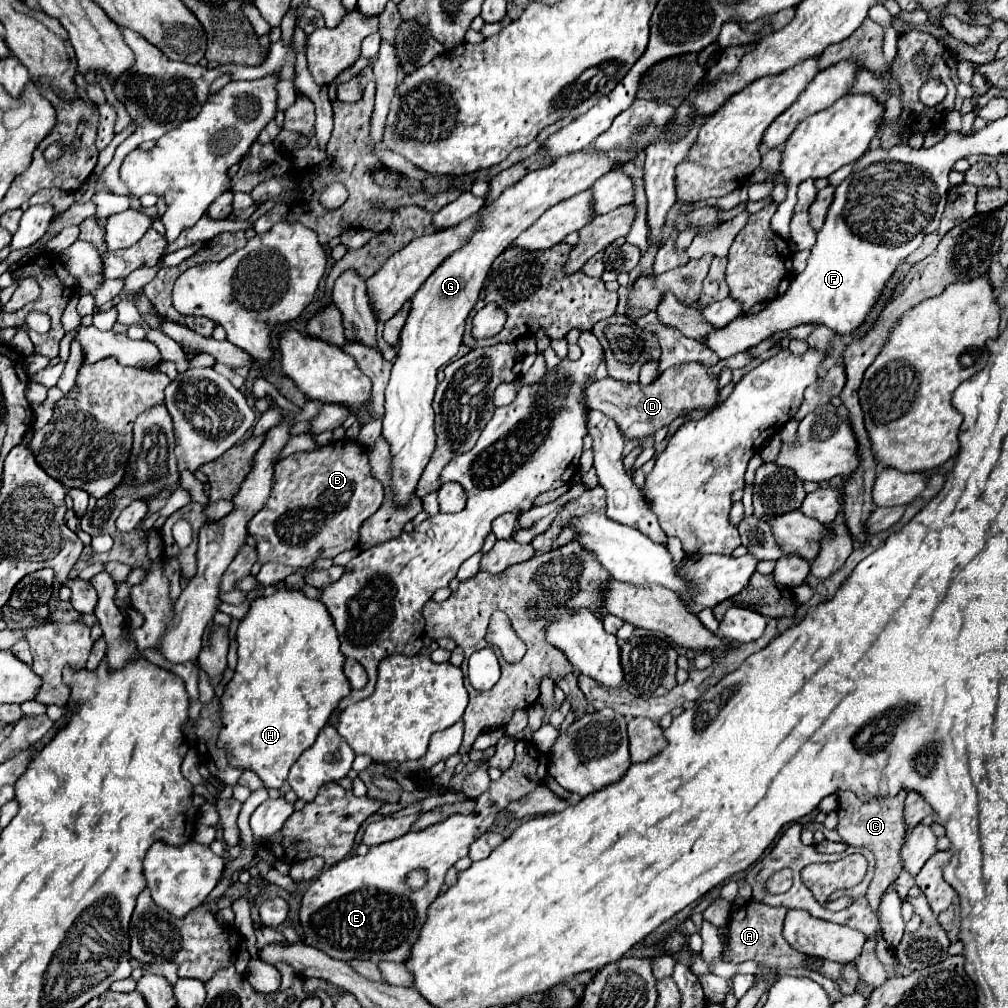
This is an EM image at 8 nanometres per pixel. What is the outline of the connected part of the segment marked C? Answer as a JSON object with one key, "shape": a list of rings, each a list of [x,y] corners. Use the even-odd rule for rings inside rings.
{"shape":[[[900,791],[894,797],[872,799],[868,803],[858,801],[856,795],[838,795],[838,833],[840,833],[840,837],[844,839],[846,845],[866,847],[876,857],[876,873],[874,873],[874,879],[870,881],[870,887],[866,893],[866,899],[874,913],[878,913],[878,905],[880,905],[880,899],[882,899],[886,887],[892,885],[902,871],[900,849],[902,849],[902,837],[906,833],[904,799],[906,799],[906,791]]]}

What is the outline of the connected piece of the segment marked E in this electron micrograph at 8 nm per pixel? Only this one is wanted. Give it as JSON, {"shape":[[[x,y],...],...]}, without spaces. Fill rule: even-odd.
{"shape":[[[518,741],[510,769],[506,769],[498,781],[490,783],[490,793],[486,791],[476,799],[476,809],[472,813],[454,813],[446,821],[430,825],[420,833],[410,831],[394,841],[374,845],[364,857],[346,857],[328,867],[312,881],[302,897],[300,925],[304,943],[342,961],[358,957],[374,963],[382,959],[402,963],[402,959],[408,957],[408,947],[412,947],[412,941],[416,941],[416,935],[424,925],[428,905],[440,893],[446,871],[458,859],[468,855],[470,843],[494,825],[496,817],[508,809],[508,803],[534,791],[546,775],[546,753],[540,753],[528,741]],[[418,867],[428,871],[428,881],[420,891],[412,893],[402,879],[408,871]]]}

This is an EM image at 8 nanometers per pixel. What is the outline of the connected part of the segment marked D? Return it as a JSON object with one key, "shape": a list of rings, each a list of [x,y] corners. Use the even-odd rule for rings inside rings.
{"shape":[[[694,361],[666,369],[648,385],[626,383],[612,377],[600,379],[588,387],[588,405],[612,417],[628,439],[642,441],[652,437],[658,429],[670,425],[682,415],[682,411],[712,411],[718,403],[718,395],[718,377],[708,373],[708,365]]]}

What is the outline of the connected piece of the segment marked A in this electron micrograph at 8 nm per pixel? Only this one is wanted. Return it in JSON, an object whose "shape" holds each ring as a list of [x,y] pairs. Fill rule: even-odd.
{"shape":[[[748,901],[742,907],[734,909],[728,917],[726,929],[726,943],[722,951],[722,961],[724,963],[742,963],[748,959],[754,959],[758,967],[770,967],[774,971],[782,969],[820,969],[824,959],[820,957],[808,957],[796,949],[792,949],[786,939],[782,937],[782,927],[786,919],[788,909],[786,907],[770,907],[766,903],[758,901]]]}

